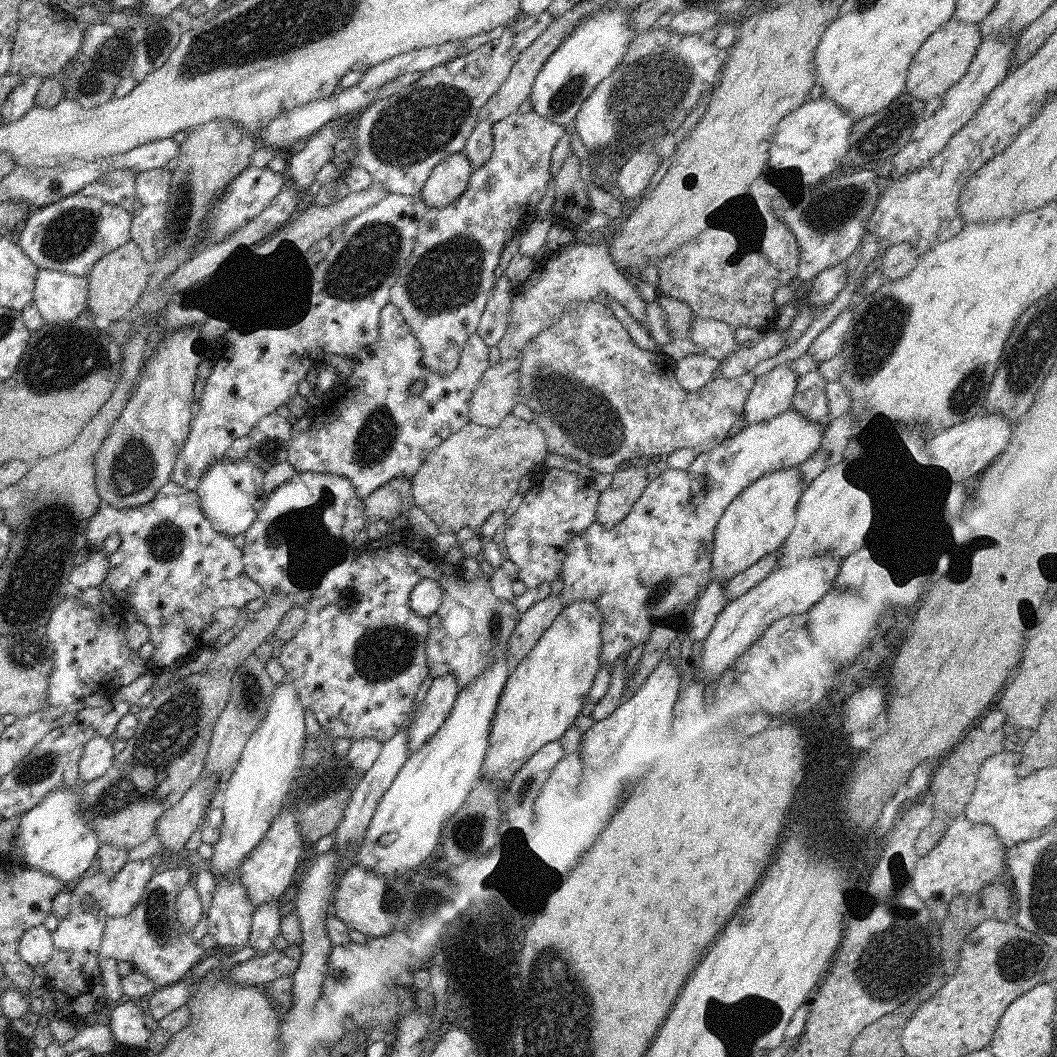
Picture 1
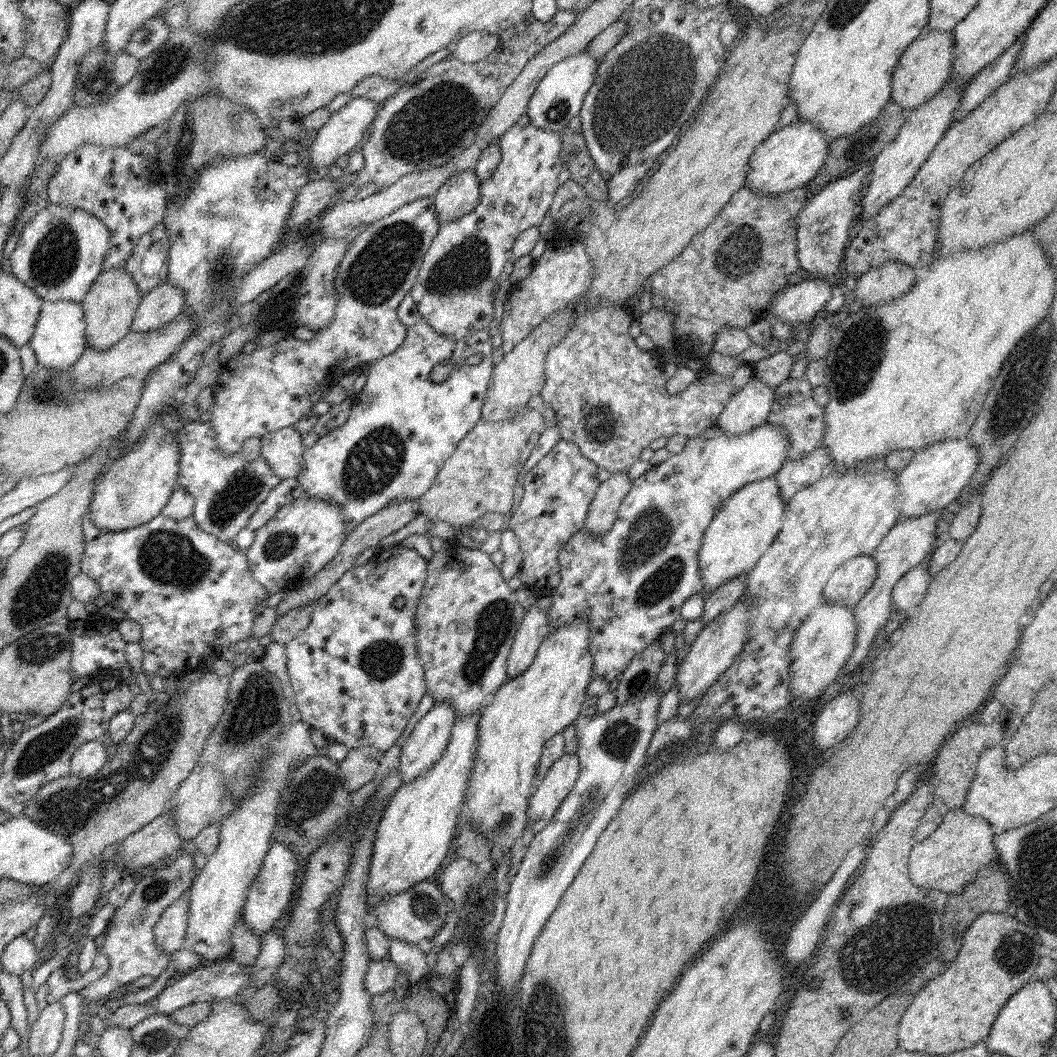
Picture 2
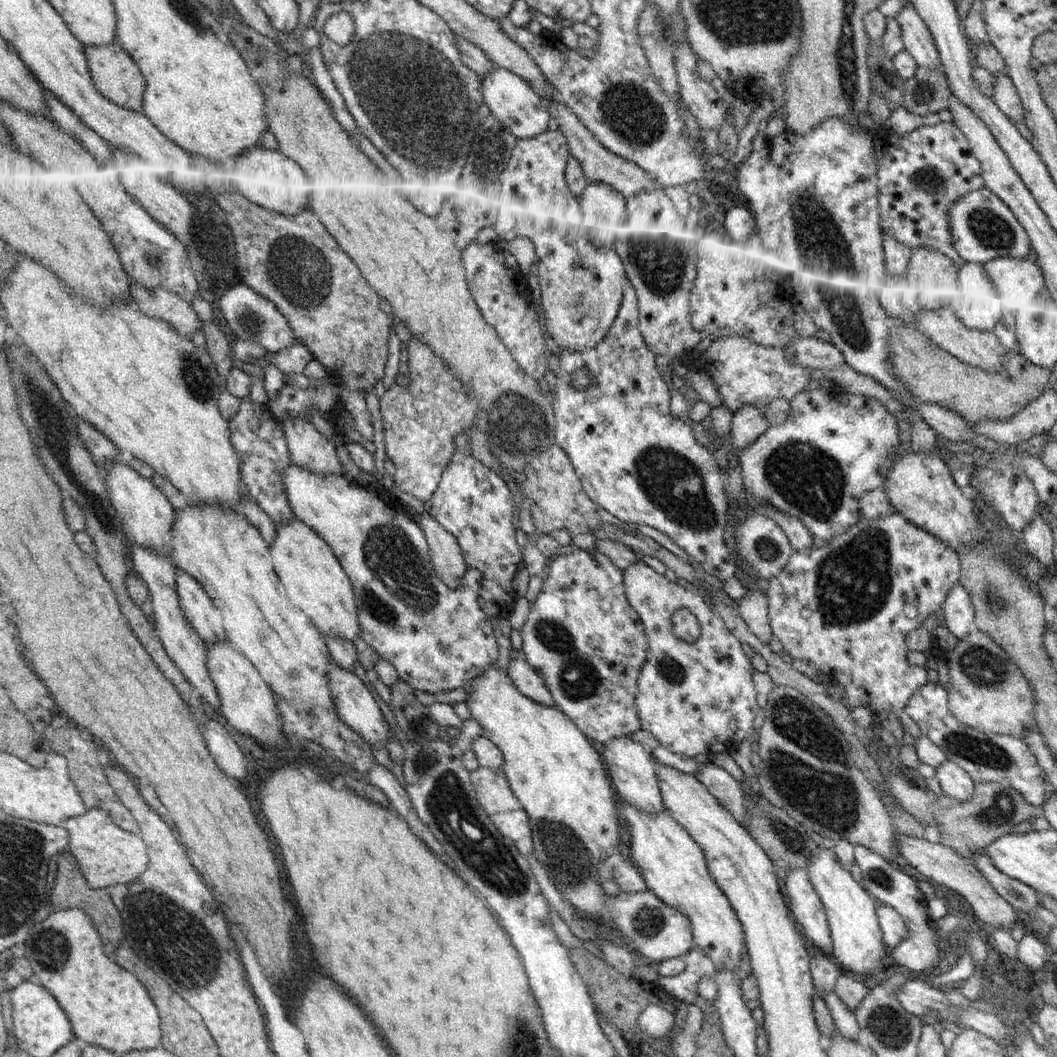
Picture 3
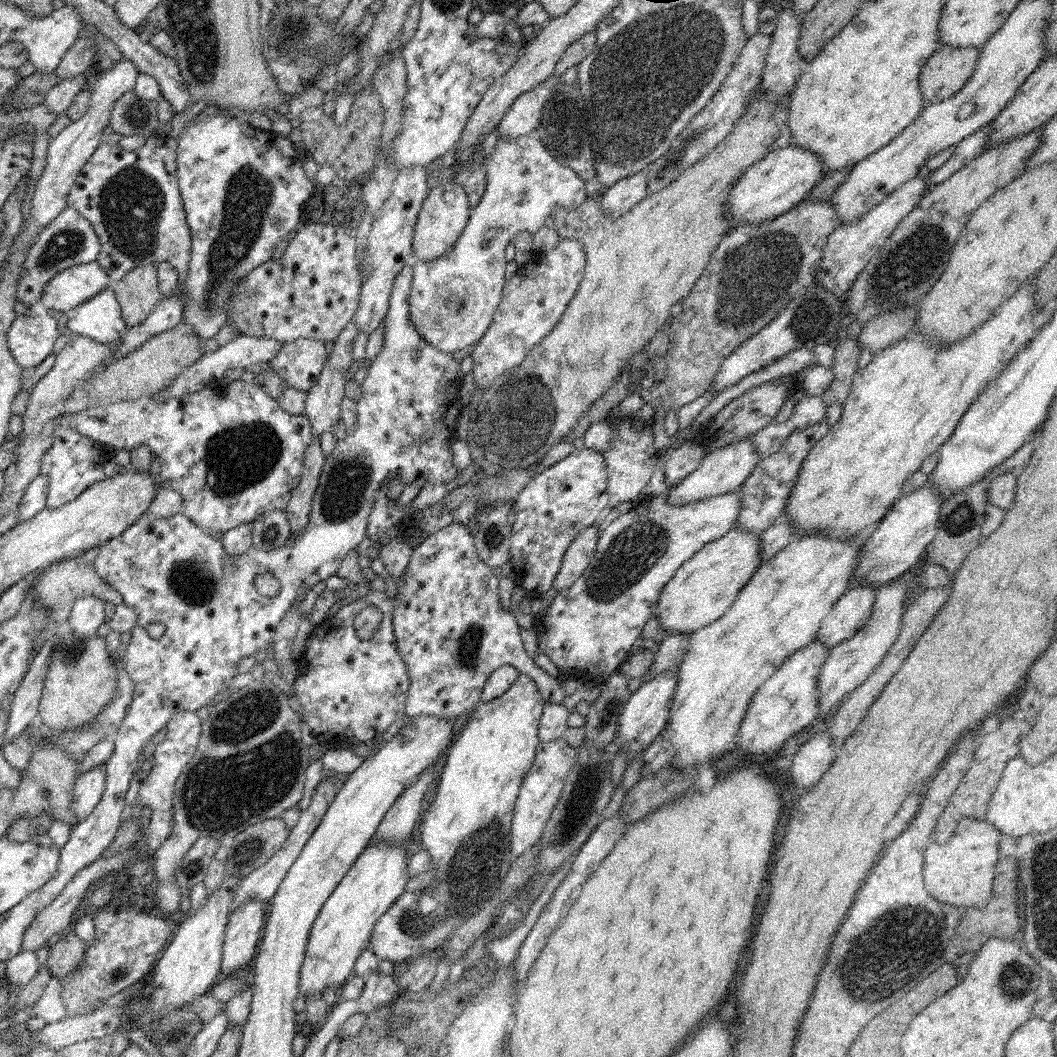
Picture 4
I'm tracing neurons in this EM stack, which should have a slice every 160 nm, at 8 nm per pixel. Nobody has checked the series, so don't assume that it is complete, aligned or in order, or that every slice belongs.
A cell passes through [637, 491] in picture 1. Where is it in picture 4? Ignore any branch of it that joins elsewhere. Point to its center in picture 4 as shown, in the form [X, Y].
[579, 557]

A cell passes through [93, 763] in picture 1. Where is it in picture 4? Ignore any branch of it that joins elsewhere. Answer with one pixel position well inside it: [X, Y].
[89, 788]

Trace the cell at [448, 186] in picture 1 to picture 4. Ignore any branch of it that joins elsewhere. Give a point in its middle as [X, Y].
[444, 214]

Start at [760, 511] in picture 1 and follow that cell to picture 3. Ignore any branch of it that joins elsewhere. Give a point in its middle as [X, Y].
[314, 582]

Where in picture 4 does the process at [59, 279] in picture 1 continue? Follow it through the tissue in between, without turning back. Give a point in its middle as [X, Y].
[100, 320]

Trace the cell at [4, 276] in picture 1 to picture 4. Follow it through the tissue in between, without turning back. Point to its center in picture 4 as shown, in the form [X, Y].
[76, 285]

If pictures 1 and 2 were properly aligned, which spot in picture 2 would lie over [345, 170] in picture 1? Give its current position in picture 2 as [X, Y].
[355, 167]

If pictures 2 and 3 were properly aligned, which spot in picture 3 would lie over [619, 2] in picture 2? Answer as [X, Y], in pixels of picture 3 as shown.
[441, 3]

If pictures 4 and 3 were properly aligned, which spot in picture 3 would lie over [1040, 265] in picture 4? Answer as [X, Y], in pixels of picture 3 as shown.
[28, 273]

